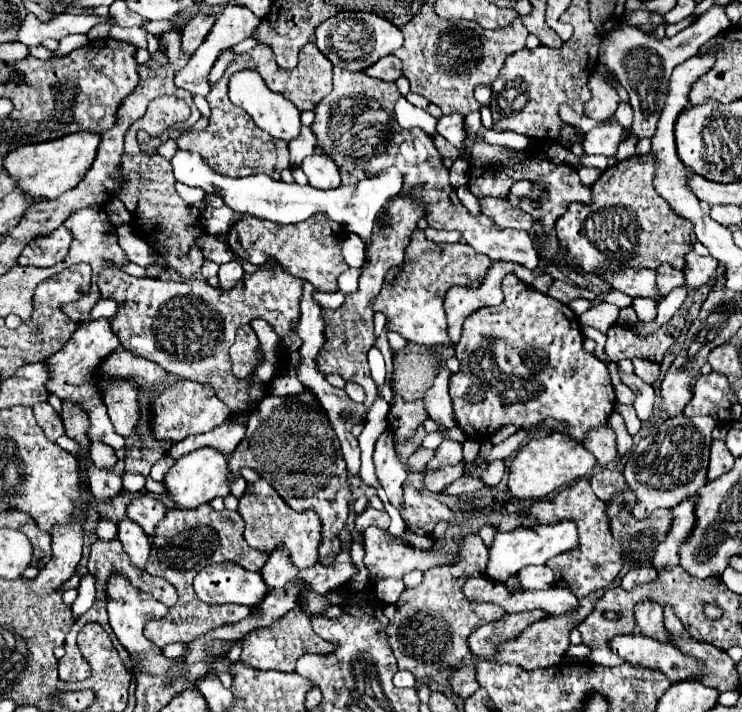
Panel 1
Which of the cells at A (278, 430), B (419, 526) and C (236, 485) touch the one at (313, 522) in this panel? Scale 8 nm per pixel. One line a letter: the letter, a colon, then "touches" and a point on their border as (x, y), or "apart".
A: touches (298, 511)
B: apart
C: touches (244, 490)

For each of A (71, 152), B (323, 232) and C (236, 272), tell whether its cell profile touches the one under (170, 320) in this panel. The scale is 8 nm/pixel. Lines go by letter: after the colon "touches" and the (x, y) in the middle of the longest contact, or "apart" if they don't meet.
A: apart
B: touches (283, 267)
C: touches (230, 288)

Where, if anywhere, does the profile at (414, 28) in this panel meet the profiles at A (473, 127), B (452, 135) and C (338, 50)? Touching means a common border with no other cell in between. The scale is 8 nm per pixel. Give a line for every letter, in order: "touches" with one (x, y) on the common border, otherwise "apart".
A: touches (471, 112)
B: touches (453, 113)
C: touches (402, 42)

